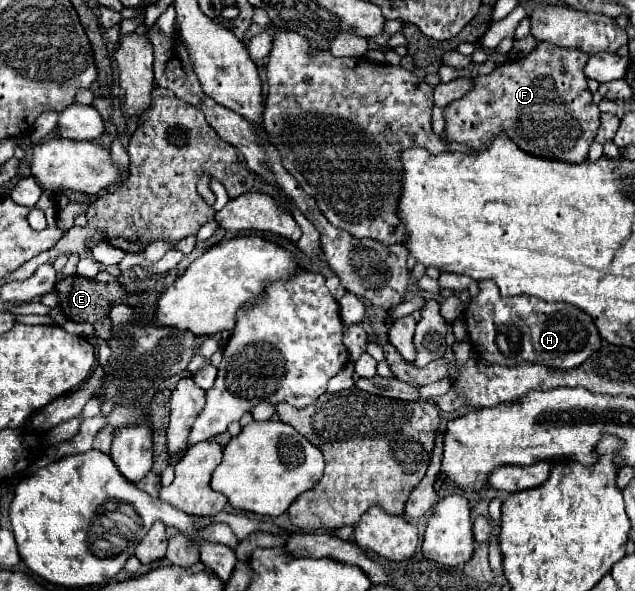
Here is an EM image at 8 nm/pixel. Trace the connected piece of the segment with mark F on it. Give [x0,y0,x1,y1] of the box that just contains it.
[445,41,601,163]

